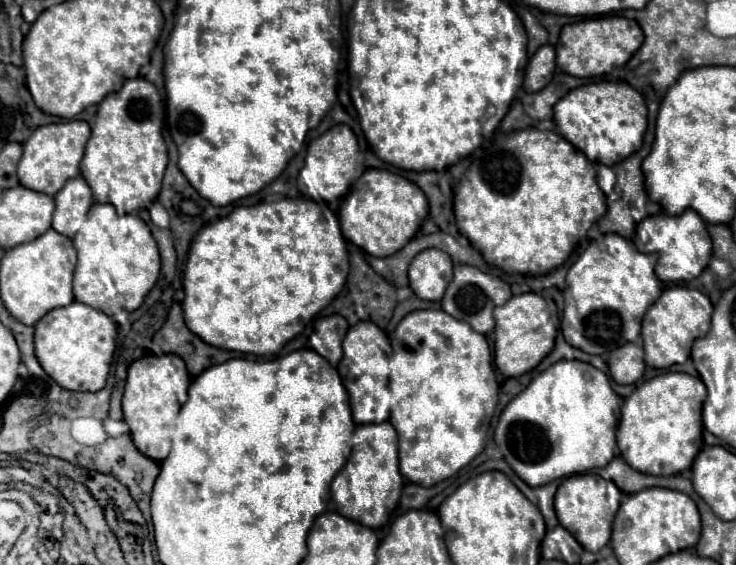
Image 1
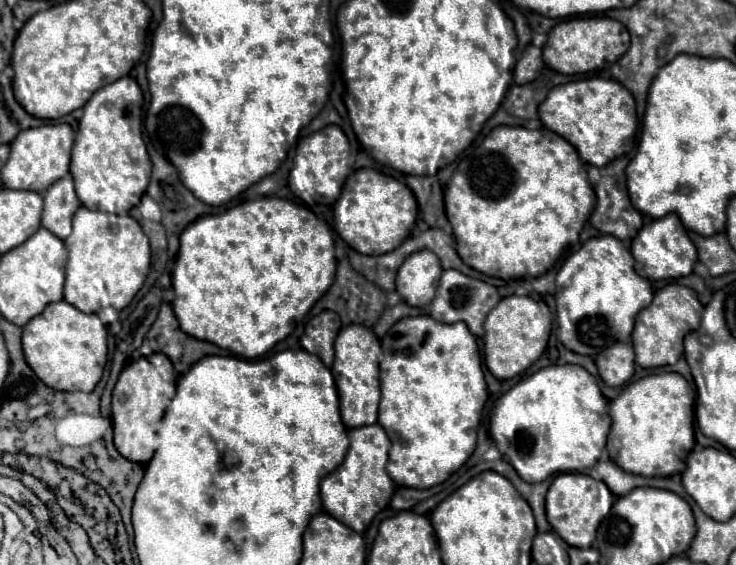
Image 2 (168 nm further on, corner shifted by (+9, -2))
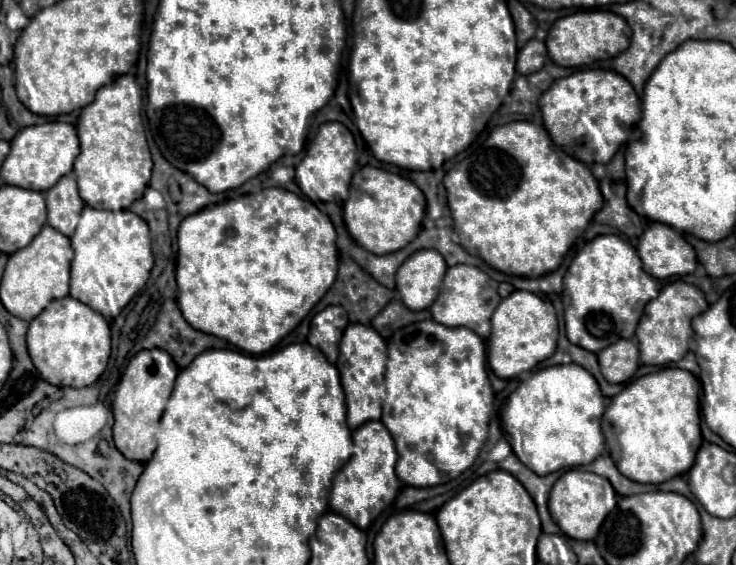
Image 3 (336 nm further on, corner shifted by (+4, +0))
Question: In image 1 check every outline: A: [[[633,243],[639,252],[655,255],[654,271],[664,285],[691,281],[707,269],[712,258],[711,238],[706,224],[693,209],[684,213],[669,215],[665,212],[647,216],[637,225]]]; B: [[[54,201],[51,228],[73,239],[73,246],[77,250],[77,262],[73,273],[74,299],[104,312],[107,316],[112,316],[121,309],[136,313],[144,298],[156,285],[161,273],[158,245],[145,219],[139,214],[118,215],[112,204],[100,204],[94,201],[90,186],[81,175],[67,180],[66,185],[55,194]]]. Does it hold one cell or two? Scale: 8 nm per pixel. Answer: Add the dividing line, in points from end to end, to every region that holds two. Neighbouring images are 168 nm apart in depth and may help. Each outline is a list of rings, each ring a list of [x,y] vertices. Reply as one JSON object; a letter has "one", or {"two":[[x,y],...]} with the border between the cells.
{"A":"one","B":{"two":[[94,201],[86,212],[86,217],[73,238]]}}

